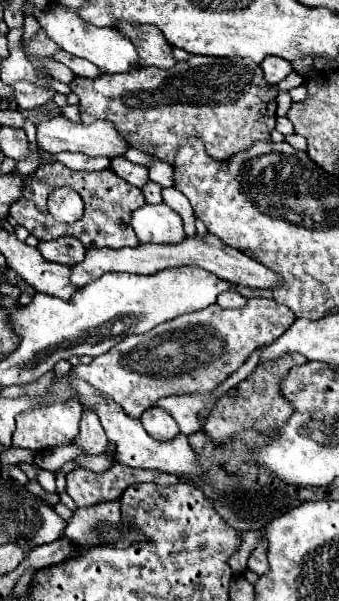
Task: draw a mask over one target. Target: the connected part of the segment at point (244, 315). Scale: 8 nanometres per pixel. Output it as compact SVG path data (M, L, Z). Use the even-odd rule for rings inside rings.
M250 298L248 304L240 310L224 310L218 304L212 304L198 312L168 320L168 322L152 328L150 332L144 332L138 336L128 336L120 344L116 344L116 348L94 358L88 366L84 366L84 364L74 366L72 374L86 380L90 386L102 390L110 400L120 404L130 418L140 418L142 412L148 410L150 406L154 406L156 400L162 396L212 392L232 372L236 372L256 348L270 346L274 340L278 340L292 326L294 320L296 320L296 316L290 312L290 308L286 308L284 304L278 304L274 300L268 300L268 298Z

